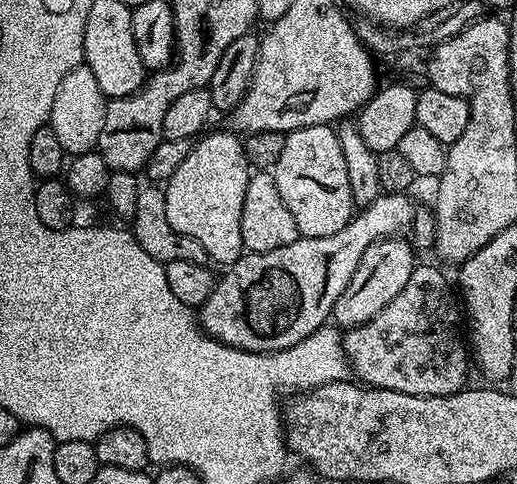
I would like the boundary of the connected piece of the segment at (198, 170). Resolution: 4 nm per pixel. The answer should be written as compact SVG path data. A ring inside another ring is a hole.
M229 130L212 132L202 135L190 147L179 170L175 170L164 185L167 219L179 234L195 238L210 261L218 260L221 266L228 266L245 252L241 219L251 165L245 156L245 145L240 135Z

